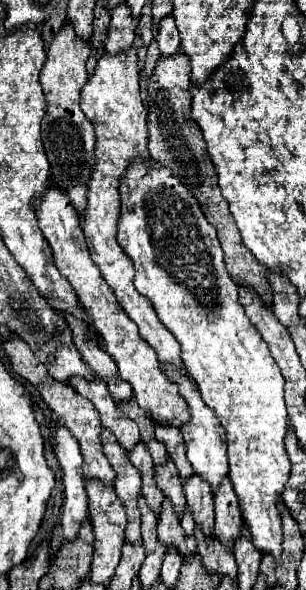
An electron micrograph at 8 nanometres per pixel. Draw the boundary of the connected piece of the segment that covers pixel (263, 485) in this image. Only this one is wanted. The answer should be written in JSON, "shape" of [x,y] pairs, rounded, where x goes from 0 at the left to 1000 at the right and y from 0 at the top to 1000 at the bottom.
{"shape":[[[444,268],[431,275],[431,285],[418,288],[418,295],[392,305],[392,332],[399,332],[399,366],[392,366],[392,376],[386,376],[386,414],[405,420],[405,427],[425,434],[425,441],[438,444],[438,454],[444,454],[444,471],[438,471],[438,485],[444,492],[477,502],[516,539],[529,542],[529,549],[575,569],[575,576],[588,580],[595,586],[595,607],[601,607],[601,617],[608,617],[608,631],[614,637],[641,647],[641,654],[654,658],[654,668],[667,675],[667,681],[706,698],[706,708],[719,712],[719,719],[732,722],[739,729],[739,749],[745,749],[745,783],[752,783],[752,800],[745,800],[745,810],[765,824],[765,834],[778,841],[778,854],[784,854],[784,868],[791,868],[791,881],[797,888],[810,892],[817,905],[824,905],[824,922],[856,936],[856,939],[882,939],[895,942],[902,956],[915,956],[915,946],[922,946],[922,881],[915,881],[915,864],[908,864],[908,851],[922,844],[922,831],[935,827],[941,820],[941,803],[948,803],[948,776],[928,763],[928,739],[935,739],[935,729],[941,729],[941,698],[935,698],[935,681],[928,681],[928,637],[915,631],[915,624],[902,620],[895,607],[882,603],[882,593],[869,586],[869,580],[850,573],[843,559],[824,553],[824,546],[810,542],[804,529],[797,529],[797,519],[778,512],[778,485],[758,478],[758,471],[745,468],[739,461],[739,447],[732,447],[732,431],[725,431],[725,417],[712,410],[712,400],[706,400],[706,386],[680,380],[680,373],[667,369],[641,336],[627,336],[627,329],[614,329],[608,315],[575,305],[549,285],[529,285],[516,281],[503,271],[490,275],[471,275],[464,268]]]}

